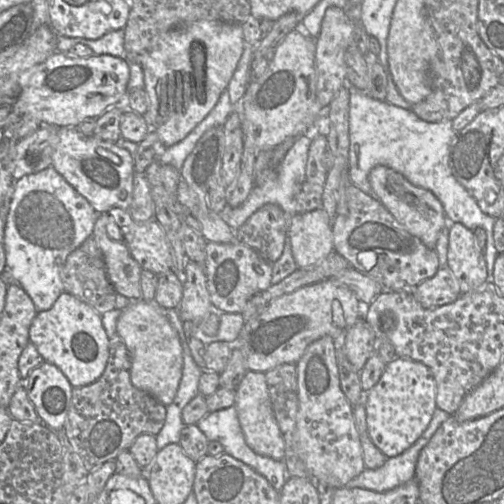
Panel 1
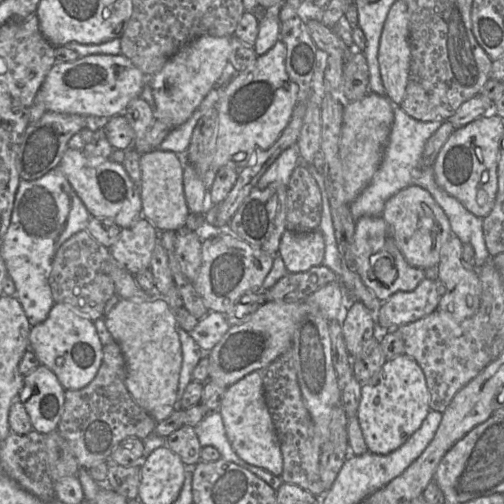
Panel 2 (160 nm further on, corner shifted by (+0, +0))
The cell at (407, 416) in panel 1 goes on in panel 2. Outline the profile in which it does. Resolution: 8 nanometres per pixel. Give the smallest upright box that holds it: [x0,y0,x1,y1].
[357,354,430,454]

